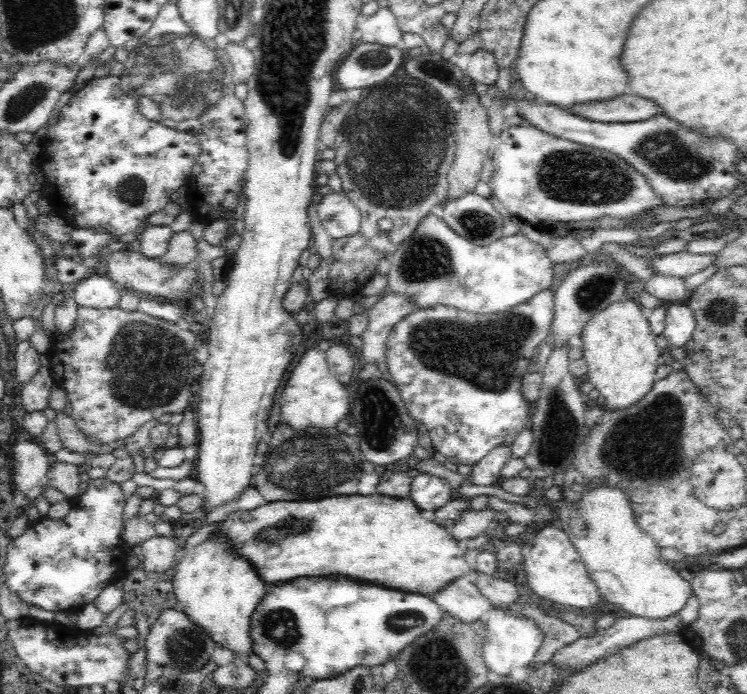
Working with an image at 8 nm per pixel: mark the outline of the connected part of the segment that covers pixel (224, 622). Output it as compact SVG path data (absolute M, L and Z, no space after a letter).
M216 530L179 560L173 578L175 599L182 605L183 614L206 631L216 646L231 650L233 654L252 654L250 623L266 594L267 584L246 559L229 550L227 540L215 538L214 534Z

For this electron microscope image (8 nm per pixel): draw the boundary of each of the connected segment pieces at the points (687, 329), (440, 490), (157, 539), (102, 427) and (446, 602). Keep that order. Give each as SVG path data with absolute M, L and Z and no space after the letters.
M684 302L672 303L666 307L664 338L668 346L683 347L692 340L696 326L694 315Z
M418 474L409 489L409 500L428 515L444 507L451 500L451 487L442 479L430 474Z
M155 535L142 543L141 567L148 572L164 573L172 566L177 551L174 540Z
M116 305L114 308L95 309L88 307L78 307L76 322L72 326L72 330L68 334L56 334L50 337L50 346L44 354L44 363L48 367L50 376L53 382L60 388L64 389L69 399L69 406L72 407L70 413L71 417L75 420L76 426L84 433L90 434L92 438L100 440L102 444L108 444L115 440L120 440L132 436L148 420L153 418L160 418L162 414L176 414L176 412L183 412L184 408L188 406L190 398L195 398L195 389L197 387L196 376L198 376L201 365L196 360L196 340L197 336L192 333L186 326L181 327L166 320L160 320L147 314L138 311L126 311Z
M474 570L468 574L462 574L450 584L446 584L442 590L434 592L432 599L441 610L450 612L452 616L464 622L484 619L492 607L489 600L474 585L474 578L476 578Z

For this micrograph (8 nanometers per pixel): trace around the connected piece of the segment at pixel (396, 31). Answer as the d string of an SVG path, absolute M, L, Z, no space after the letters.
M387 8L379 9L374 16L360 16L356 23L356 36L364 43L376 43L405 52L403 34L395 15Z

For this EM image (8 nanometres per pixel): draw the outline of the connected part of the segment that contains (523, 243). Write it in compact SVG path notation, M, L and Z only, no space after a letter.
M432 213L425 216L414 234L400 244L388 259L391 267L387 286L392 293L410 299L414 310L446 306L474 315L493 315L528 302L538 292L550 289L554 280L552 275L555 265L546 249L531 241L524 233L501 236L499 239L491 239L489 245L476 246L460 237L443 219L439 220Z

